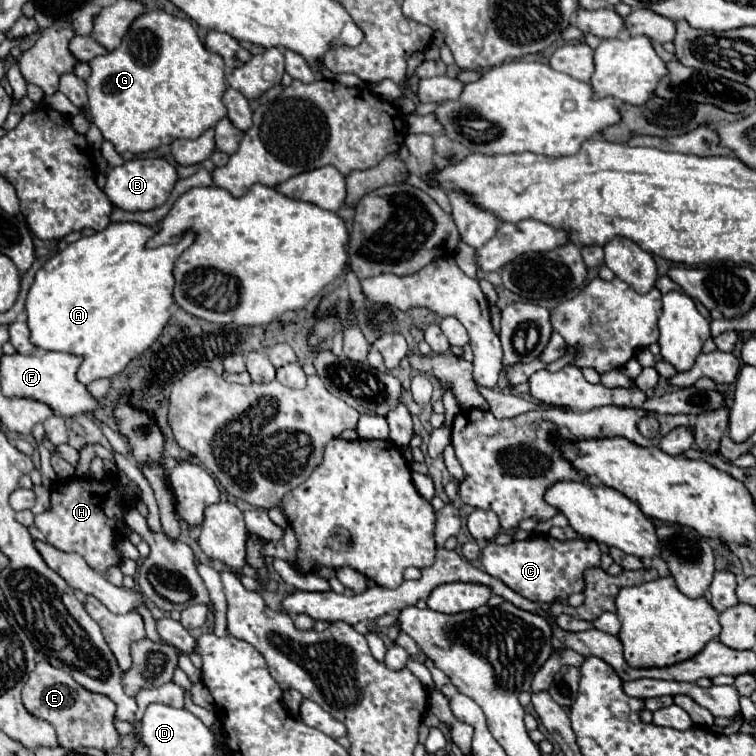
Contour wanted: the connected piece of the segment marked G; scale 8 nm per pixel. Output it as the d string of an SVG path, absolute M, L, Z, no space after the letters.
M145 10L143 14L139 14L133 24L129 26L127 34L123 36L123 42L119 48L107 52L105 56L97 56L95 60L89 62L91 66L91 78L87 80L87 98L89 98L89 114L93 116L93 124L101 130L103 138L113 142L113 146L117 148L119 154L123 152L131 152L131 154L141 154L141 152L149 152L149 150L155 150L159 148L161 144L171 144L173 140L177 138L199 138L207 128L213 128L221 118L227 116L227 108L223 106L221 98L223 98L223 92L227 90L227 82L225 82L225 62L221 56L217 54L211 54L199 40L197 36L197 30L193 28L193 24L189 20L183 20L183 18L177 18L177 16L171 16L169 12L165 10Z

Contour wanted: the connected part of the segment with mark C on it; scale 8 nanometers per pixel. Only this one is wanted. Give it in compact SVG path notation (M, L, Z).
M533 536L523 542L511 542L505 546L499 546L495 542L489 542L481 552L481 564L485 566L485 572L505 582L511 590L525 596L527 600L549 604L557 598L569 598L571 594L577 594L583 590L583 572L587 568L599 566L601 550L597 542L585 542L585 540L567 540L559 542L551 536Z

